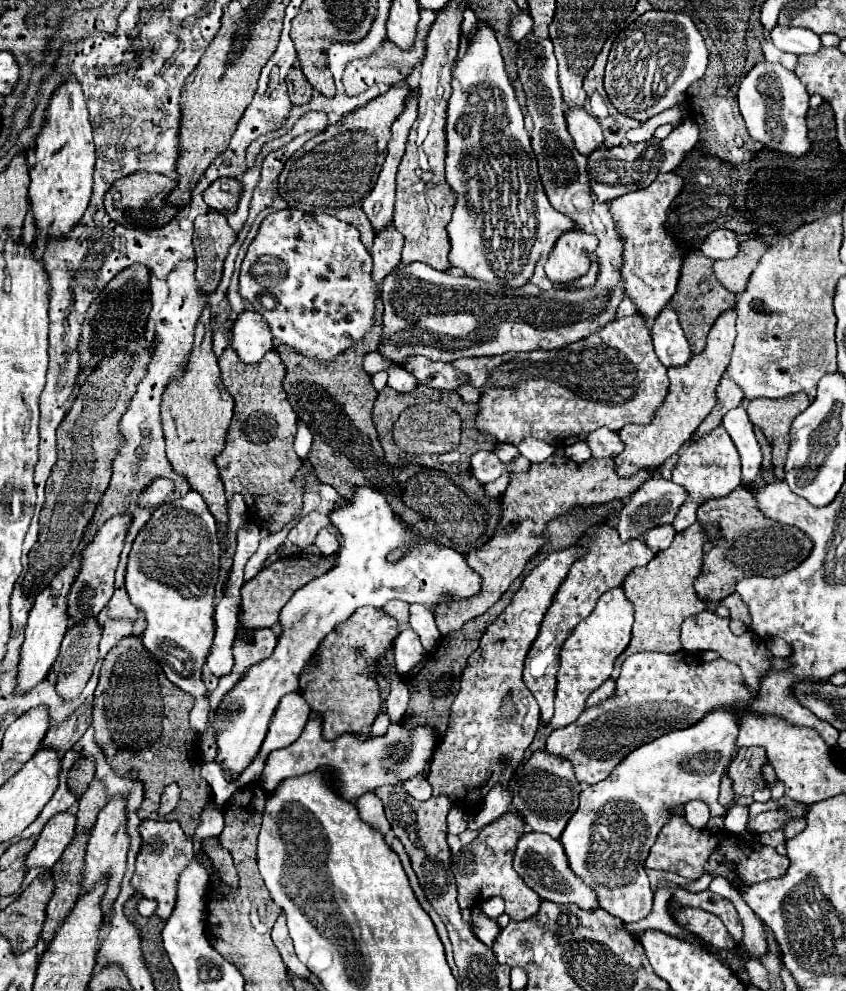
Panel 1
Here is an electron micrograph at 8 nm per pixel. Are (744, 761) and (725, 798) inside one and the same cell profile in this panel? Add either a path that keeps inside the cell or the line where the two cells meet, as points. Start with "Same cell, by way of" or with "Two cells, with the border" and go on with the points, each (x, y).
Two cells, with the border (726, 769), (728, 770), (728, 775), (730, 776), (730, 779), (733, 781), (732, 789), (734, 790), (734, 793), (737, 796)

